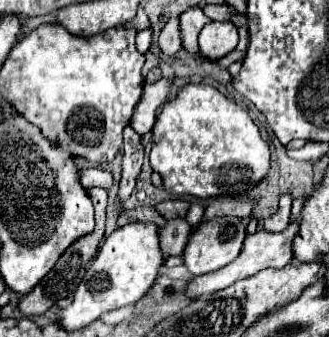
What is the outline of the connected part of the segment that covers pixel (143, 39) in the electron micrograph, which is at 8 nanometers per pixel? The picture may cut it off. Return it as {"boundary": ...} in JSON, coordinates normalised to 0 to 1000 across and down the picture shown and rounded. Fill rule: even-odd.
{"boundary":[[[441,83],[441,89],[422,89],[416,95],[416,142],[422,142],[422,154],[441,160],[453,148],[459,113],[465,113],[465,89],[459,83]]]}

